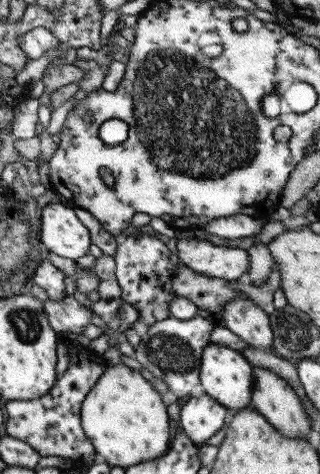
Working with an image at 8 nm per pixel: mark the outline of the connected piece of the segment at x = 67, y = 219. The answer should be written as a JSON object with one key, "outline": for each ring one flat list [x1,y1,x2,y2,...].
{"outline":[[50,201,37,214,40,220,39,240,47,251,72,260,88,253,89,233,76,218,72,207]]}

